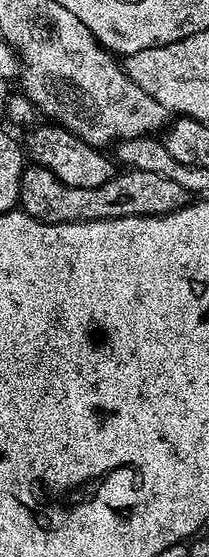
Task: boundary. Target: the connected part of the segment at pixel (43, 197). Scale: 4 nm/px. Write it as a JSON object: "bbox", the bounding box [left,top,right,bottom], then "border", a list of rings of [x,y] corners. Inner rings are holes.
{"bbox":[20,163,191,224],"border":[[[30,163],[21,174],[20,211],[31,218],[48,224],[66,224],[84,220],[106,220],[124,216],[162,216],[190,203],[191,193],[183,186],[163,178],[159,174],[147,174],[147,170],[118,171],[103,186],[84,188],[67,186],[43,166]]]}

